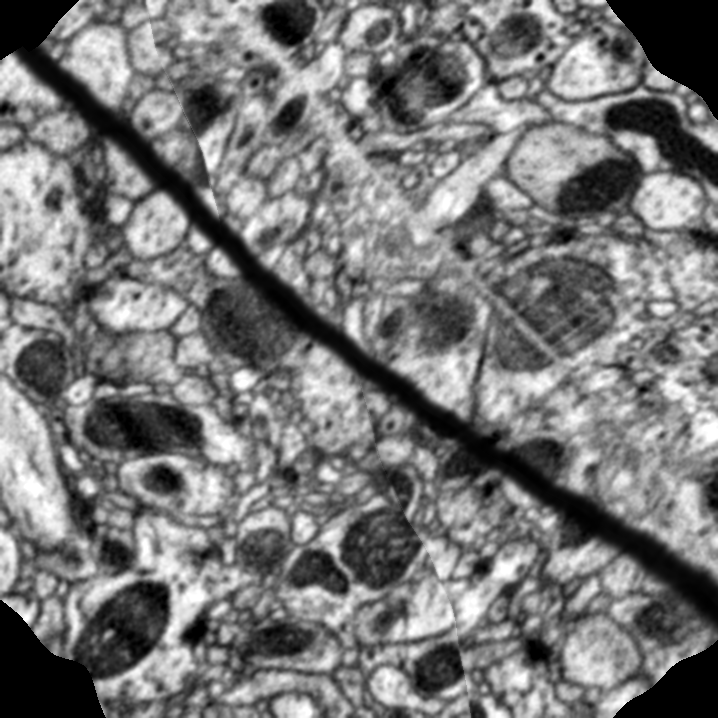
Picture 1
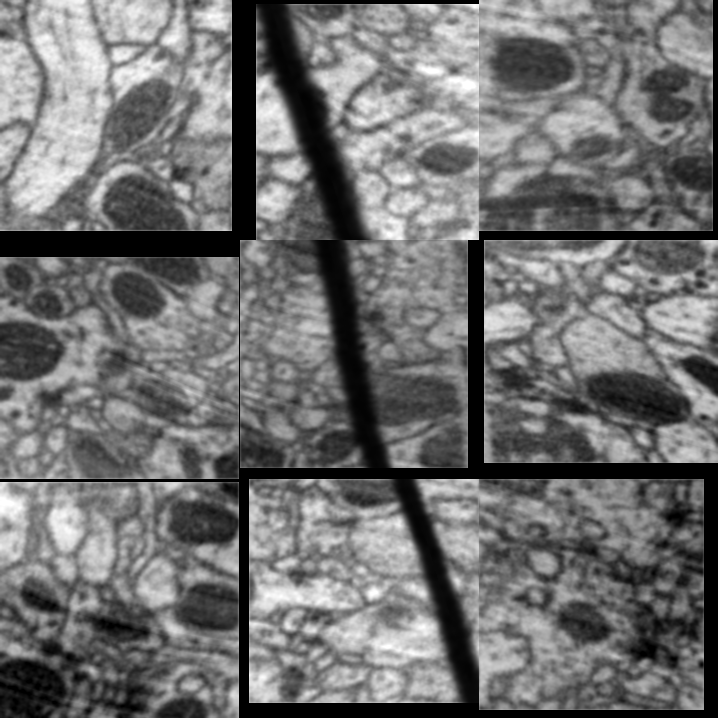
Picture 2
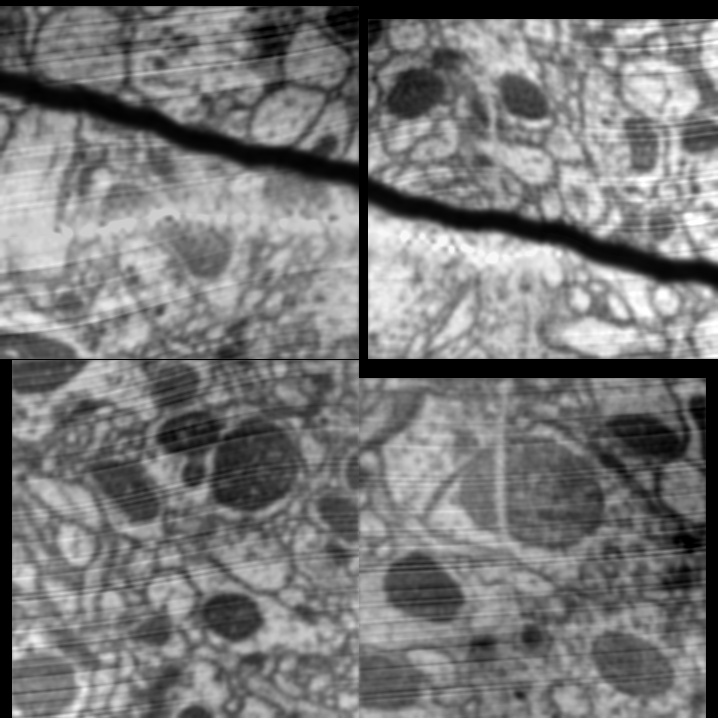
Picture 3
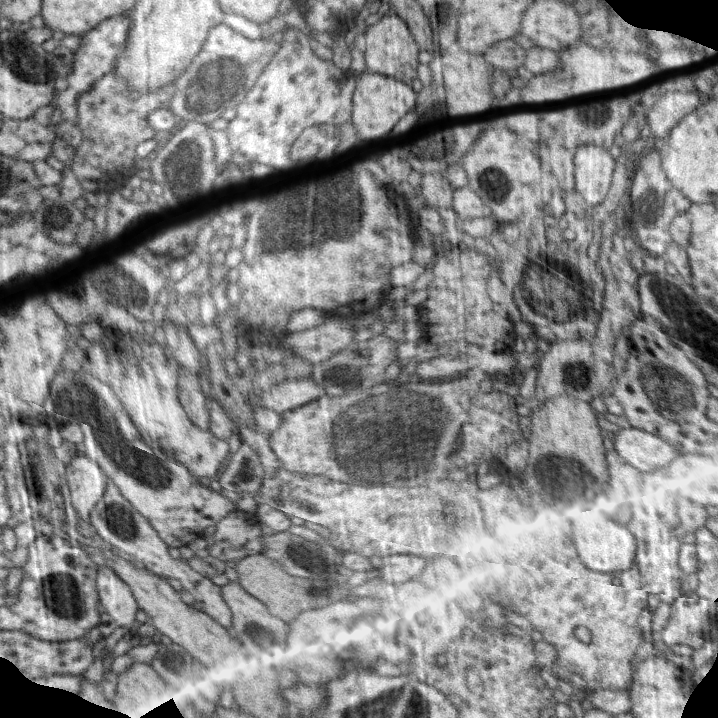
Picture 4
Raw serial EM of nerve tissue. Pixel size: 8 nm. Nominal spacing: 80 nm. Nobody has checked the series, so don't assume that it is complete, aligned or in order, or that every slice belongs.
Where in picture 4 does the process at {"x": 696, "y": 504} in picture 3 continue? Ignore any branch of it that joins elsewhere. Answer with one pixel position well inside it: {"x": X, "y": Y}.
{"x": 607, "y": 546}

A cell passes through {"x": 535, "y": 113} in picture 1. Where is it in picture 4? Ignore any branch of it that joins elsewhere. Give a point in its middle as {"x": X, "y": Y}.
{"x": 627, "y": 480}

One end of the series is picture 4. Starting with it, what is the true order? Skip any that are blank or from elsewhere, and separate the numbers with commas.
4, 2, 1, 3

